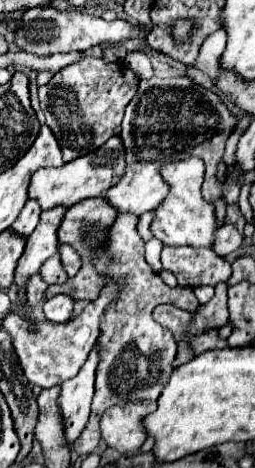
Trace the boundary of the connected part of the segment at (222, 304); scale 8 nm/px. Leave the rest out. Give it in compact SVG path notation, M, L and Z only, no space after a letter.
M221 282L215 286L215 296L207 302L201 304L197 314L199 318L195 318L195 330L205 330L207 326L215 326L221 328L227 324L229 320L229 312L227 312L227 282Z

